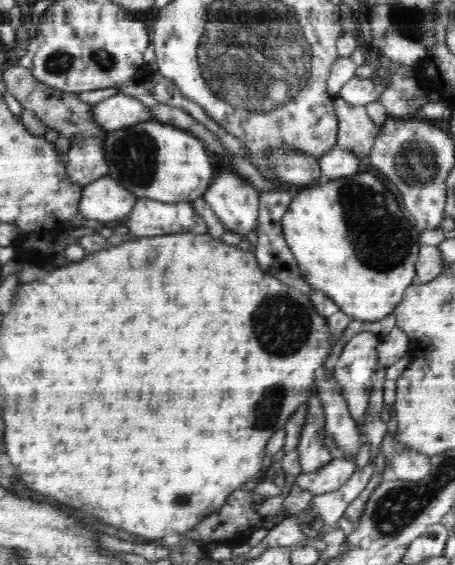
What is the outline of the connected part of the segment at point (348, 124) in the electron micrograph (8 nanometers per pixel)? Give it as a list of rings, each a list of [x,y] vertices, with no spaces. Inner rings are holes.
[[[336,96],[334,111],[338,120],[336,144],[361,159],[368,156],[380,128],[373,123],[366,107],[349,104]]]

